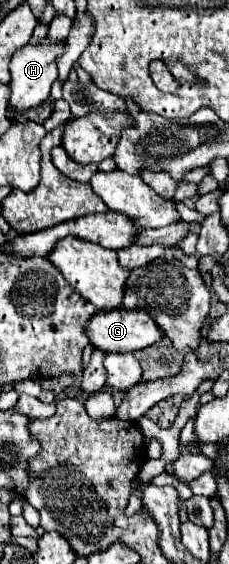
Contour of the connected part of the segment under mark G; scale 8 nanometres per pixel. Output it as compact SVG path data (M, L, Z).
M105 311L95 313L85 325L89 343L105 353L133 353L163 337L155 321L145 311Z

